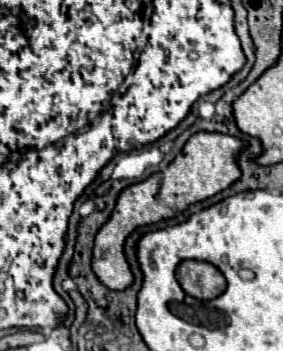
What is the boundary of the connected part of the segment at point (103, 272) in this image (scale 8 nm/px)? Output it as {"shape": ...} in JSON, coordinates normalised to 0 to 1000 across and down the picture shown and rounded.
{"shape":[[[700,373],[650,407],[643,430],[594,464],[580,487],[558,487],[523,510],[431,538],[389,624],[346,652],[332,675],[325,772],[339,778],[353,806],[367,806],[382,823],[445,823],[466,806],[466,778],[431,715],[438,681],[481,647],[615,618],[629,601],[650,601],[664,584],[721,573],[763,556],[770,544],[799,538],[813,521],[827,521],[848,504],[848,481],[827,447],[855,419],[862,402],[820,385]]]}

